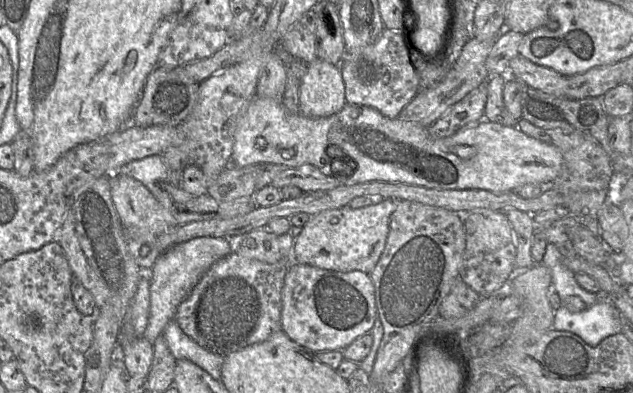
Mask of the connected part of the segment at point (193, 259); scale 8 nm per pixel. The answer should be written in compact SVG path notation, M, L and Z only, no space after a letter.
M198 237L173 245L155 260L150 269L141 268L142 276L145 272L152 272L148 322L141 336L153 344L169 321L175 319L177 307L189 295L201 276L214 262L231 252L228 238Z

